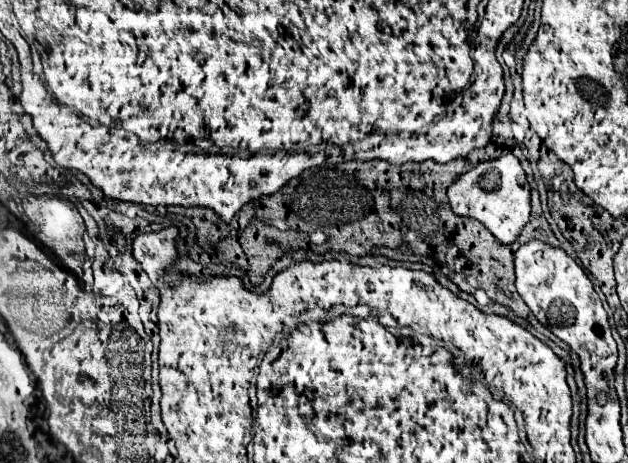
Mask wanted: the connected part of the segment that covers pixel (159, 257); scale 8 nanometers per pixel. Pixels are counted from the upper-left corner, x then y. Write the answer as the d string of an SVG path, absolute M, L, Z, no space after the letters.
M166 227L150 233L140 233L132 241L132 257L142 265L152 281L164 279L164 267L176 263L174 239L178 235L176 227Z

